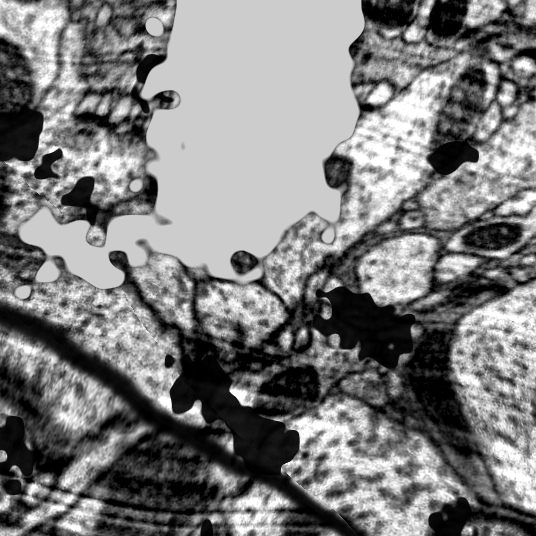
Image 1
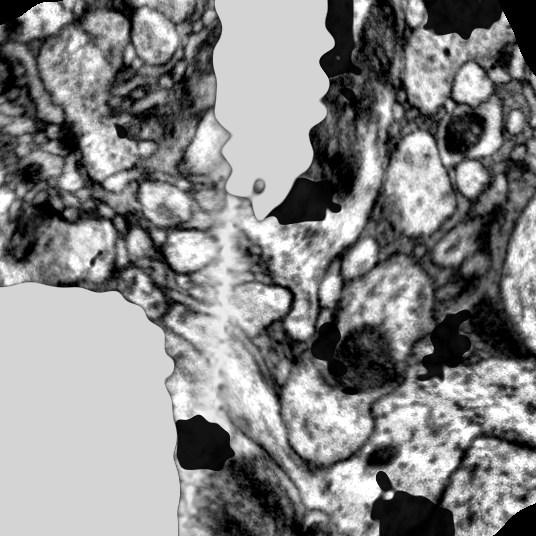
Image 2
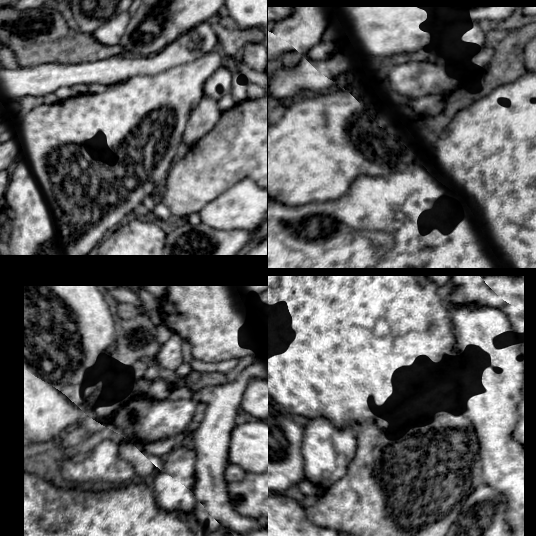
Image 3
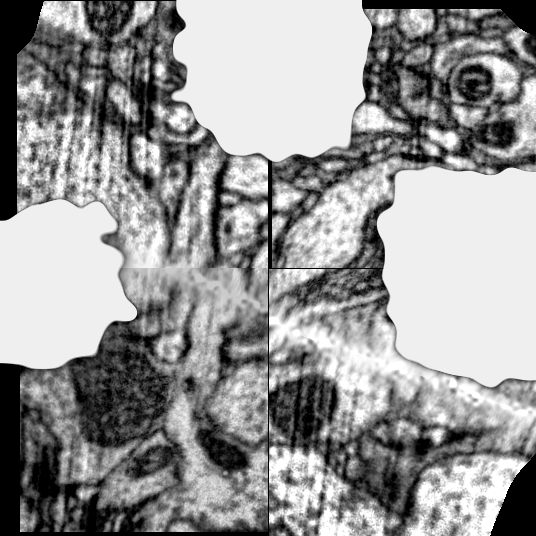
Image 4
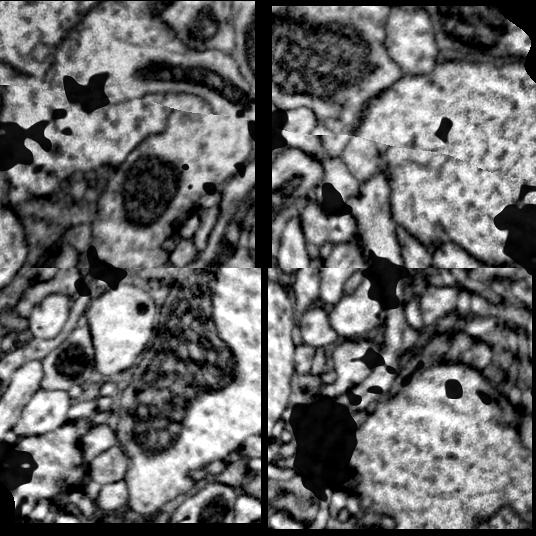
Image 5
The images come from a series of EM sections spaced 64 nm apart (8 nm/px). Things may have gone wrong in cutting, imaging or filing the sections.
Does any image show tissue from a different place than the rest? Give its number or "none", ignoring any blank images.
none

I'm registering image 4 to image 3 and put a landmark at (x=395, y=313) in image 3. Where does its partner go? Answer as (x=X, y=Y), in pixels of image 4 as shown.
(x=128, y=235)

